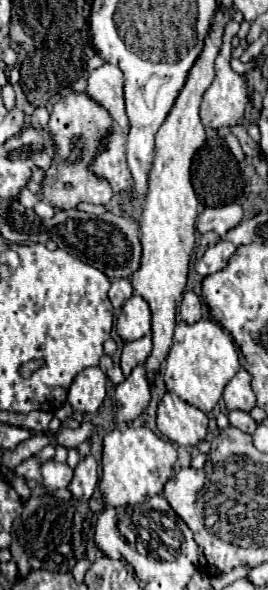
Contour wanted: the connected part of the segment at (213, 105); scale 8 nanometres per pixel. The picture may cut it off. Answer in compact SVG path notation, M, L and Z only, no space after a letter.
M230 49L216 59L216 77L200 103L200 119L206 127L236 125L246 109L248 91L242 75L230 67Z

